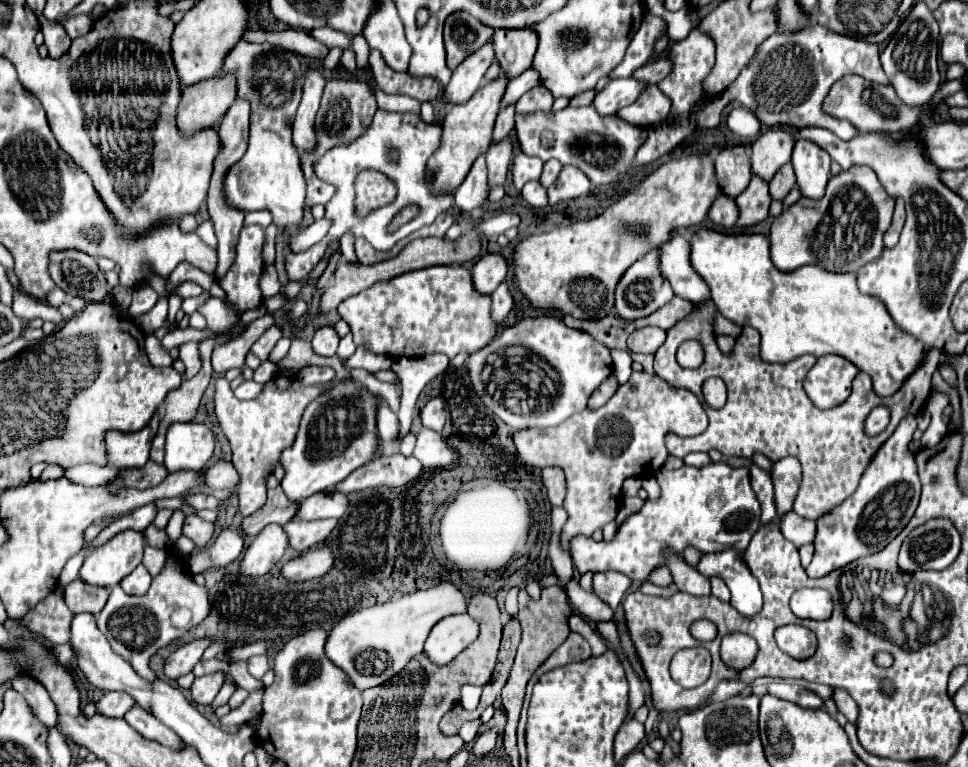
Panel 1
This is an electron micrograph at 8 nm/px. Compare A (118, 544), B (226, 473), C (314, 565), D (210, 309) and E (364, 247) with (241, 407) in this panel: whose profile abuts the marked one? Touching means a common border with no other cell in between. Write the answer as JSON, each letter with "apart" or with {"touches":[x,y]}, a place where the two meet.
{"A":"apart","B":{"touches":[238,474]},"C":"apart","D":"apart","E":"apart"}

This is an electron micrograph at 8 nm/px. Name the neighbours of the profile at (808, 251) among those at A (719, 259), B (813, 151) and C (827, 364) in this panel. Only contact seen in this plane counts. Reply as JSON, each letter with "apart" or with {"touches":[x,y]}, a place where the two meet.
{"A":{"touches":[802,265]},"B":{"touches":[824,192]},"C":"apart"}

